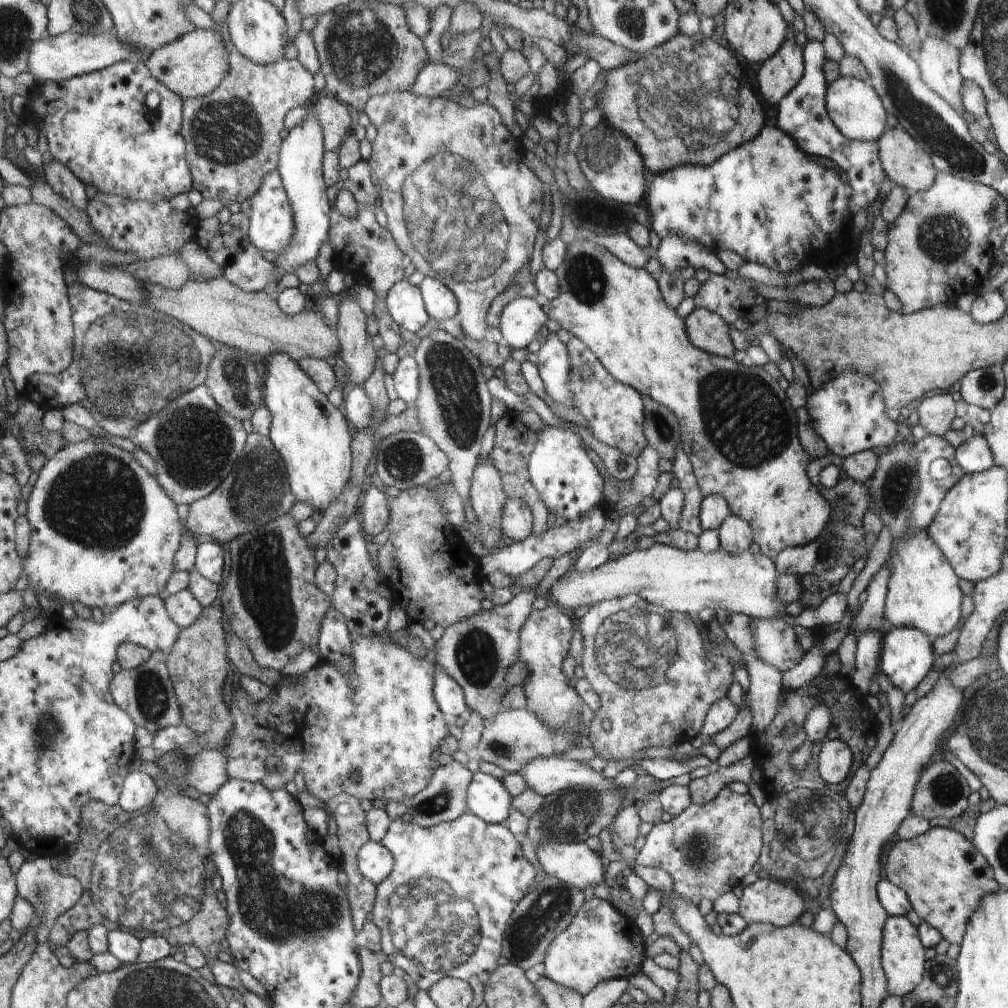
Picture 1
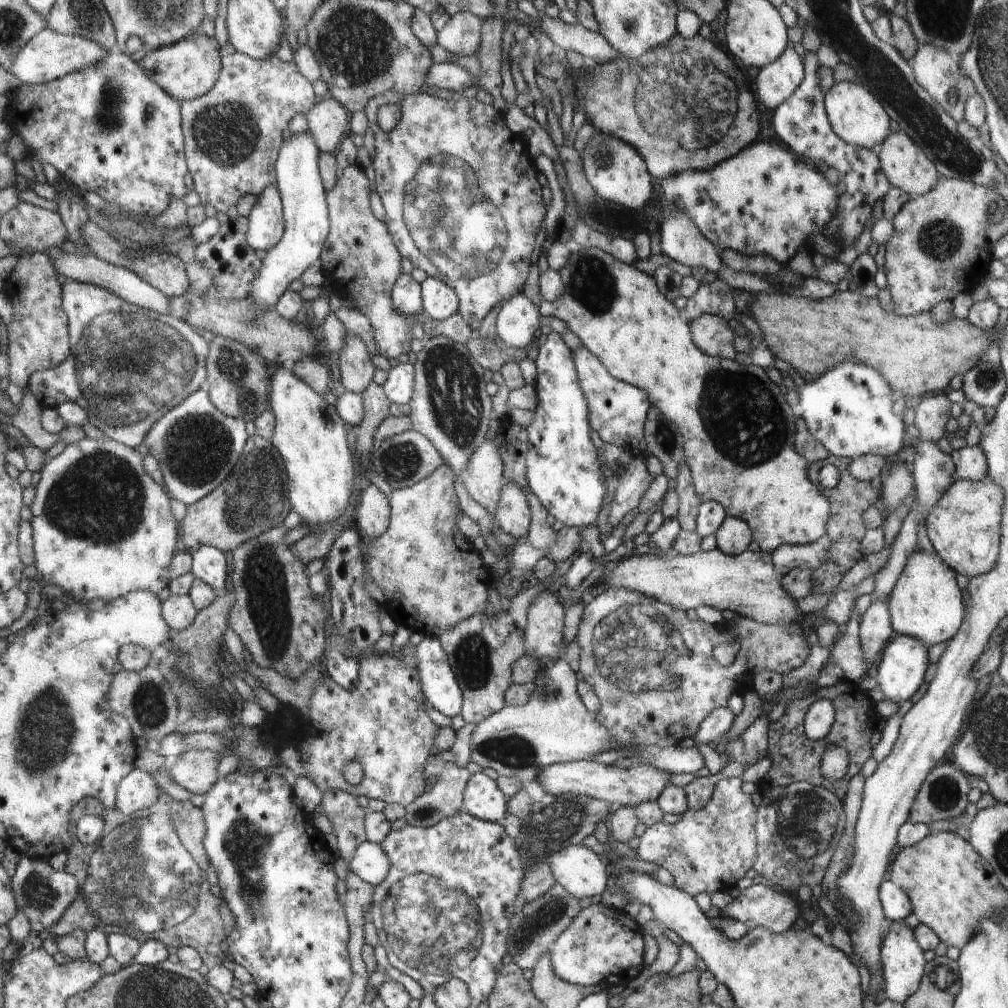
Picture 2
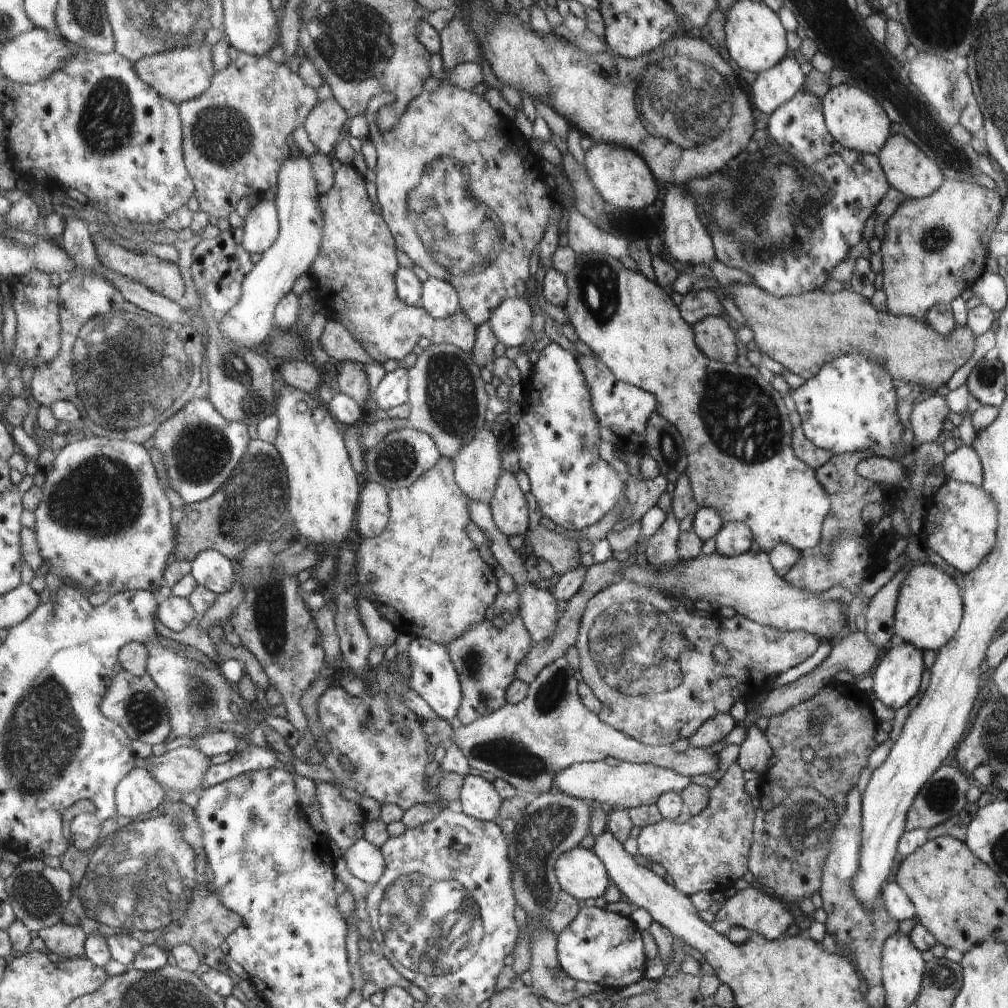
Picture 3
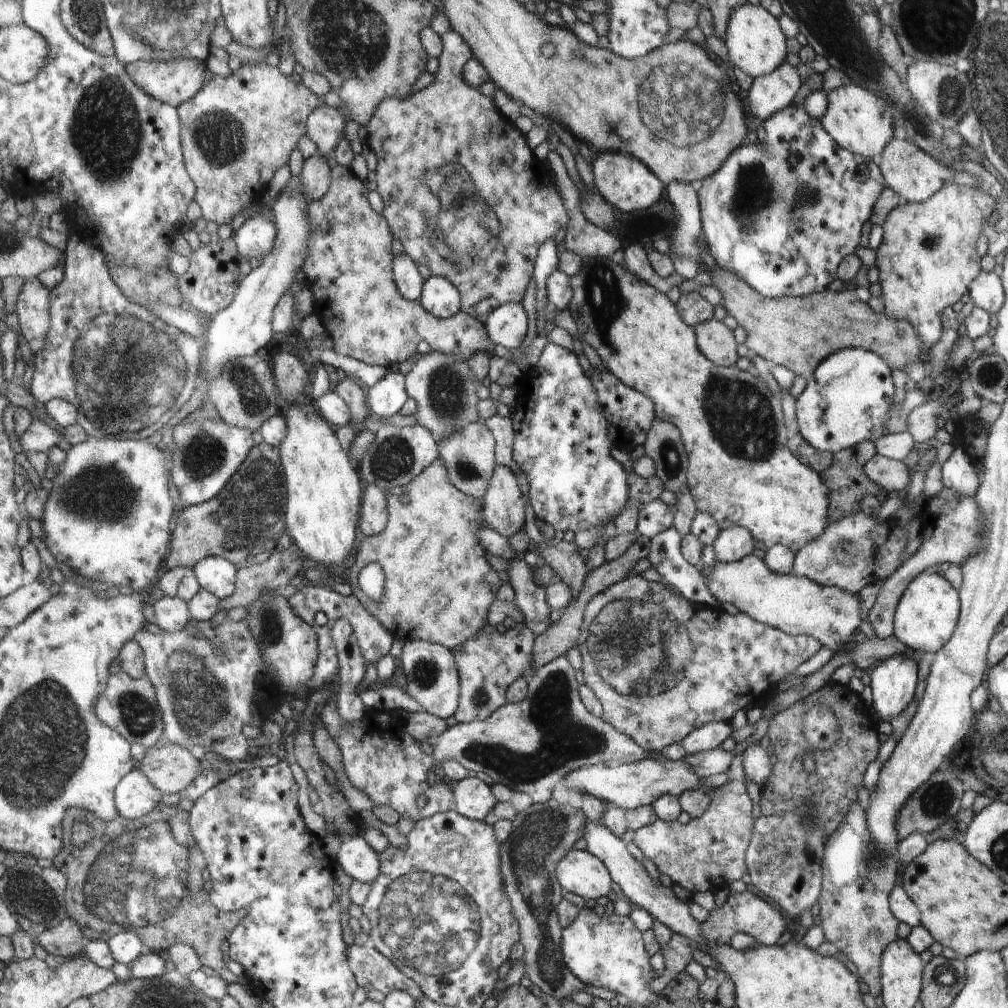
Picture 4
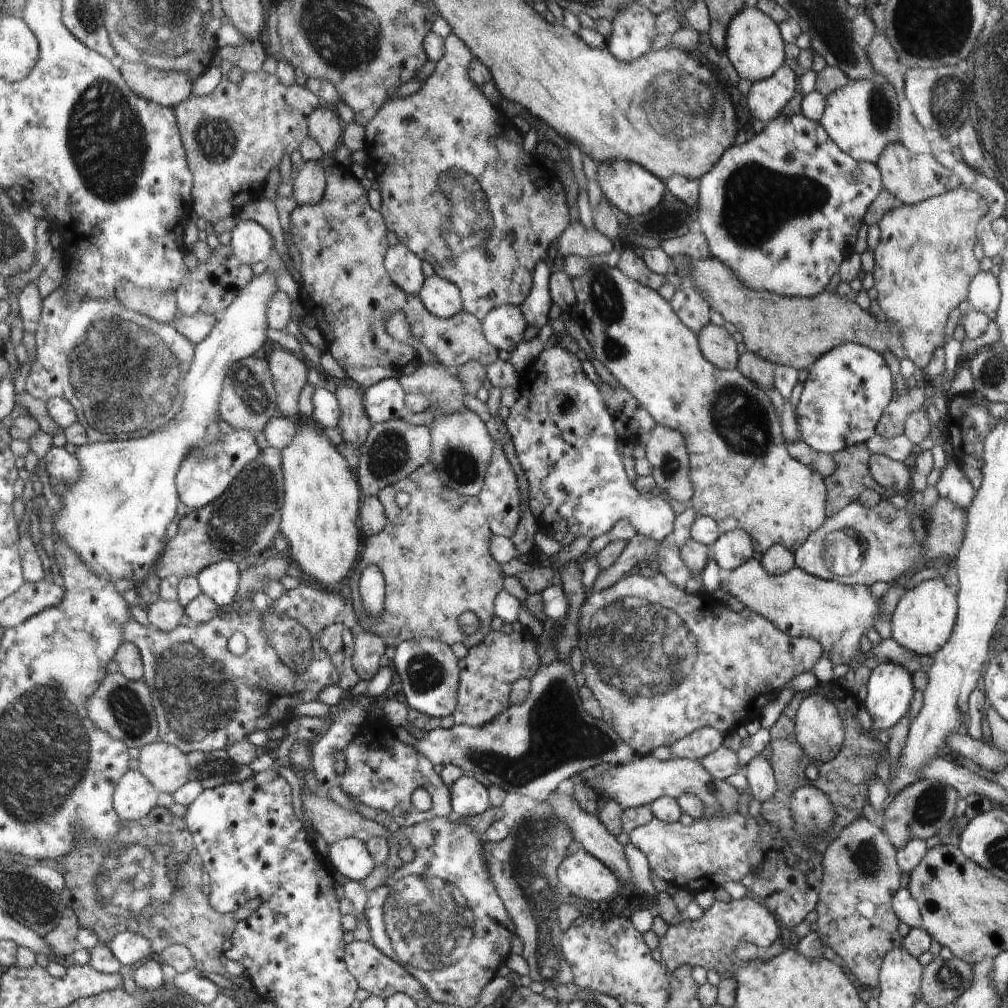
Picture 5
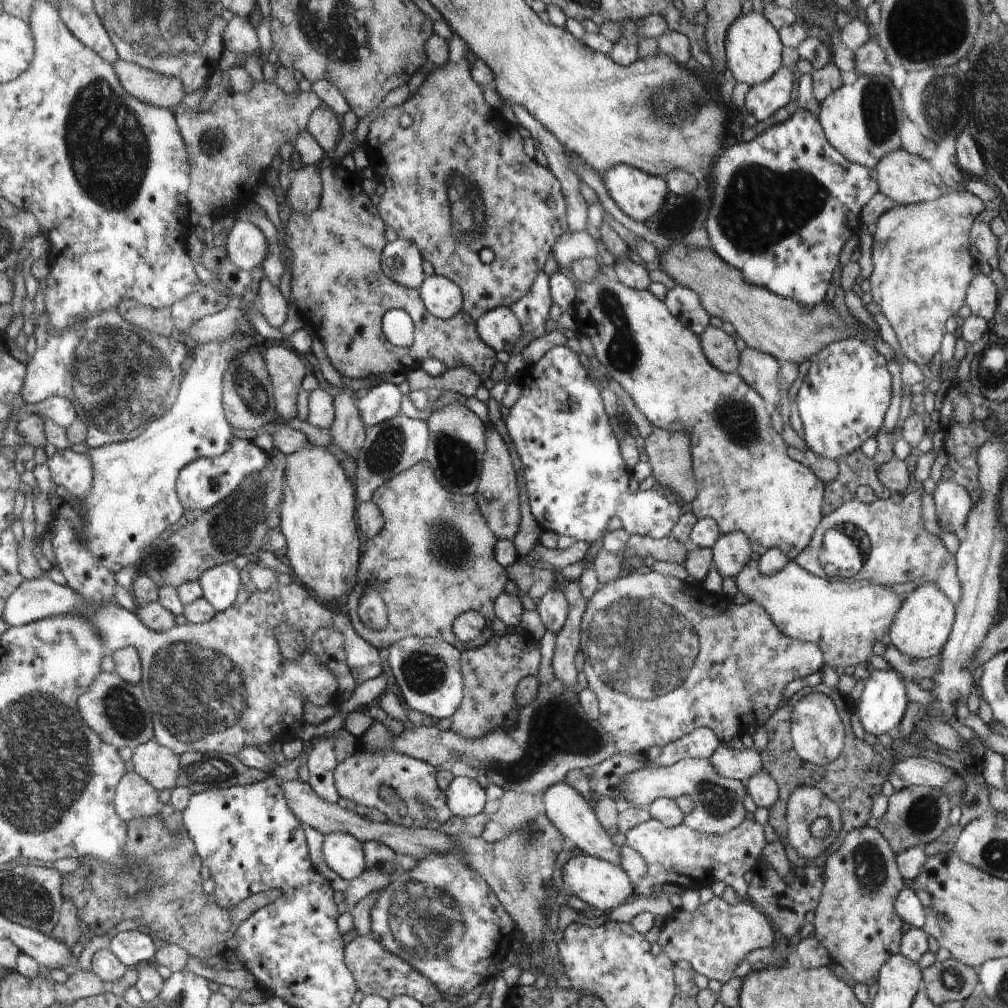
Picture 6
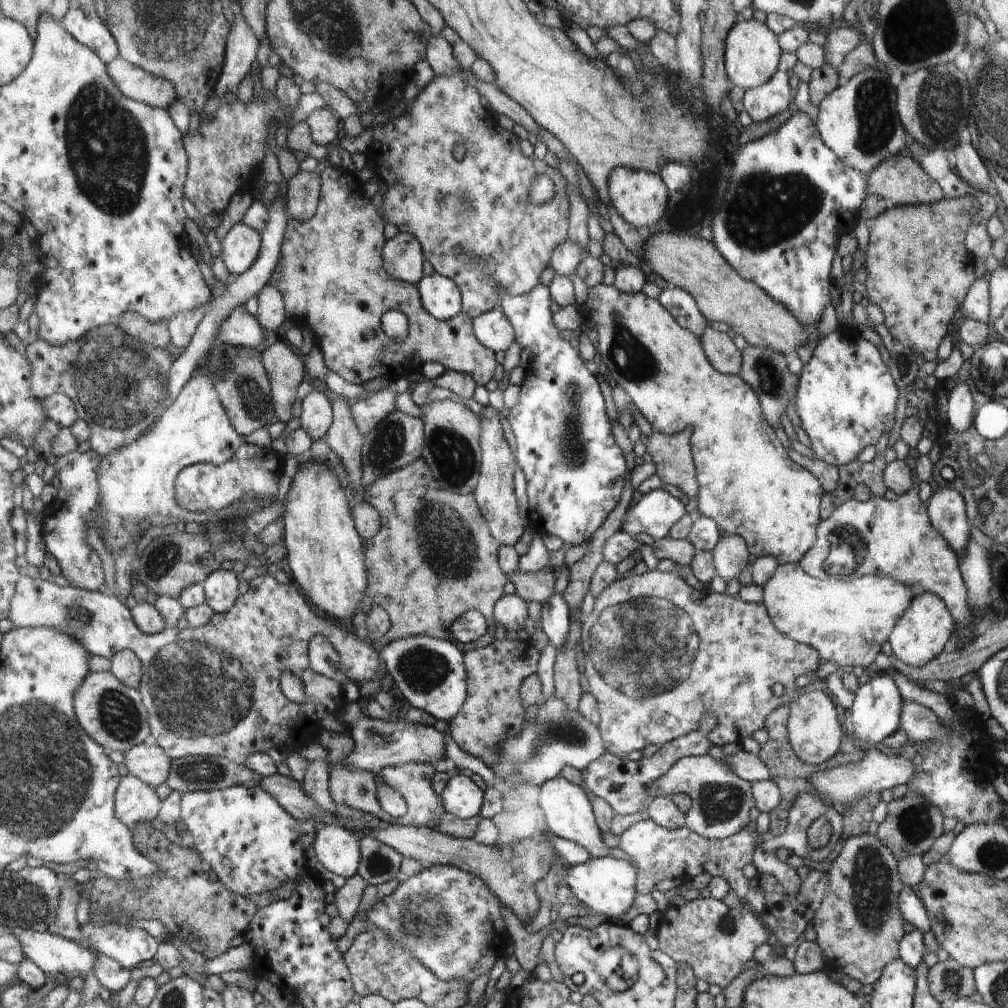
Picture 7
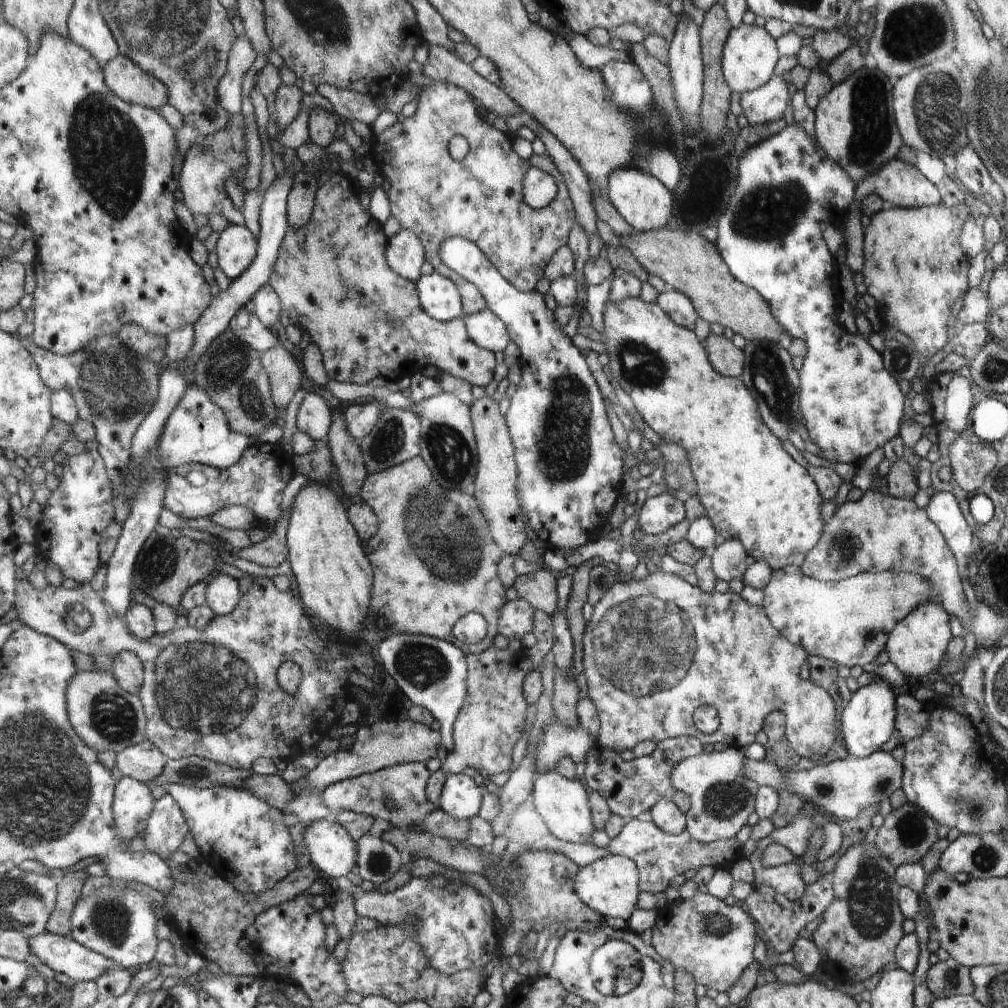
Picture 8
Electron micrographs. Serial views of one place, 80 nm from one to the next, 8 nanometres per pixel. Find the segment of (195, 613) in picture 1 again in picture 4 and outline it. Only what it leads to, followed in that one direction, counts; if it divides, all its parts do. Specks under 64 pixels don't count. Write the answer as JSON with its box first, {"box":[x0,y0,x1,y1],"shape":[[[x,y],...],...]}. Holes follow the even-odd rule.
{"box":[153,595,193,632],"shape":[[[178,595],[175,597],[166,596],[153,603],[158,627],[163,632],[183,631],[193,619],[189,602]]]}

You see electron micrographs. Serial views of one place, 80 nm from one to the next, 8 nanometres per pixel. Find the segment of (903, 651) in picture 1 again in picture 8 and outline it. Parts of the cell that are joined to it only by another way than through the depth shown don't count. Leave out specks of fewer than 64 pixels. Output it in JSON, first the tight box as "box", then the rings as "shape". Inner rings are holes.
{"box":[842,680,898,758],"shape":[[[878,680],[868,686],[860,688],[852,693],[850,702],[842,712],[842,748],[846,749],[849,756],[854,758],[869,757],[870,754],[878,752],[882,744],[892,736],[894,732],[894,720],[897,720],[897,710],[894,700],[898,691],[888,681]]]}

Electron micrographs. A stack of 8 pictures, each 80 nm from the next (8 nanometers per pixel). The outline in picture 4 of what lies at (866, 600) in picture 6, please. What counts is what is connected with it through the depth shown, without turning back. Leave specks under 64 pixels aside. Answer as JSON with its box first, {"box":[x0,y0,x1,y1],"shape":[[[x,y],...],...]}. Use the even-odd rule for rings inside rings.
{"box":[702,554,860,653],"shape":[[[749,554],[740,561],[725,563],[716,561],[708,570],[702,570],[704,580],[709,588],[710,594],[720,603],[730,602],[750,618],[764,623],[768,626],[780,629],[789,635],[813,636],[821,642],[822,646],[830,648],[835,653],[842,650],[854,636],[854,632],[860,626],[860,608],[858,598],[852,593],[843,591],[838,587],[821,586],[812,579],[798,577],[792,573],[788,575],[776,574],[764,559]]]}

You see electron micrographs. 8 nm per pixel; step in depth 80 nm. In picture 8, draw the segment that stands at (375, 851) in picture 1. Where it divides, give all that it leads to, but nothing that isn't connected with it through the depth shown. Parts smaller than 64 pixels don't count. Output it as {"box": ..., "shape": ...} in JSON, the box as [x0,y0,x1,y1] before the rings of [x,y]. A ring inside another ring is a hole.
{"box":[304,817,357,879],"shape":[[[330,817],[316,820],[306,828],[304,844],[315,871],[337,879],[350,876],[357,867],[357,844]]]}

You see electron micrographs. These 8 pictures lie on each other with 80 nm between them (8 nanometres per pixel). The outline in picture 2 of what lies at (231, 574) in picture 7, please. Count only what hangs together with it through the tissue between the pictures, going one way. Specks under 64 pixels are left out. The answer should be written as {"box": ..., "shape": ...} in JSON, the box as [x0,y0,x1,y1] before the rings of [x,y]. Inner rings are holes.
{"box":[192,545,230,592],"shape":[[[202,545],[192,553],[195,558],[193,573],[197,578],[211,584],[218,592],[225,589],[230,576],[226,553],[214,545]]]}

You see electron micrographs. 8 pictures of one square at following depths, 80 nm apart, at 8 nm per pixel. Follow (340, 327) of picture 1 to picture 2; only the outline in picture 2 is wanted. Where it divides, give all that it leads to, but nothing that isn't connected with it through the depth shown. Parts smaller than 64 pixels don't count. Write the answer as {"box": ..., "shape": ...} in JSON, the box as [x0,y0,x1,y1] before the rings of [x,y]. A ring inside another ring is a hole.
{"box":[339,331,377,394],"shape":[[[348,331],[344,346],[339,352],[341,386],[348,391],[362,394],[373,381],[377,368],[372,363],[366,345],[353,331]]]}

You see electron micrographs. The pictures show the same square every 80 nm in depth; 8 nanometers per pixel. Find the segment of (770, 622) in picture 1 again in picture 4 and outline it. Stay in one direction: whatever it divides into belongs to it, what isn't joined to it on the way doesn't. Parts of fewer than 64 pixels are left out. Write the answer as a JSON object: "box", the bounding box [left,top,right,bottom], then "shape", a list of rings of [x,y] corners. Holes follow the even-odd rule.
{"box":[577,573,822,752],"shape":[[[636,573],[629,574],[622,580],[614,583],[609,589],[596,594],[596,596],[593,596],[587,602],[577,646],[583,658],[581,670],[585,676],[585,684],[592,689],[592,692],[596,695],[603,708],[603,713],[600,717],[622,734],[632,738],[638,746],[652,752],[660,751],[666,748],[668,744],[674,744],[678,740],[684,740],[693,730],[705,724],[720,722],[720,720],[730,720],[734,716],[734,712],[745,710],[746,706],[758,704],[760,707],[766,707],[769,702],[774,700],[774,692],[770,692],[770,690],[784,676],[788,676],[800,664],[806,662],[810,656],[814,656],[822,648],[821,642],[818,642],[818,639],[813,636],[786,634],[780,629],[759,623],[742,612],[736,615],[729,615],[722,608],[718,611],[714,610],[708,605],[686,600],[676,589],[669,587],[662,581],[648,581]]]}

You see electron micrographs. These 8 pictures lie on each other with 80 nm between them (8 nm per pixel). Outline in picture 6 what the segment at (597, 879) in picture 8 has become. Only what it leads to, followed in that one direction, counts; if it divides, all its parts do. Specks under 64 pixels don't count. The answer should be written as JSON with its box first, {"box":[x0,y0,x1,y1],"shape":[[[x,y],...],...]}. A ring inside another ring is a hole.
{"box":[562,853,630,908],"shape":[[[586,853],[573,856],[562,866],[563,882],[568,892],[574,894],[584,900],[588,906],[594,908],[612,908],[618,902],[622,902],[630,892],[630,880],[626,876],[626,872],[622,868],[618,868],[618,864],[611,863],[601,858],[596,858]]]}

